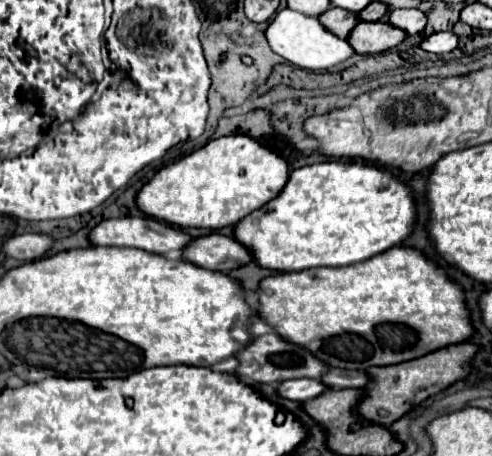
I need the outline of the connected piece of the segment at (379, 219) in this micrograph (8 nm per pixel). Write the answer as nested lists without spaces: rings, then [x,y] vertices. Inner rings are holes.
[[[330,160],[292,170],[286,188],[282,188],[282,192],[270,200],[270,204],[258,208],[258,212],[250,212],[250,216],[244,216],[234,226],[232,236],[244,248],[248,248],[260,268],[294,272],[314,266],[346,266],[368,260],[374,254],[400,244],[414,230],[414,222],[416,208],[412,202],[412,192],[404,182],[370,164]]]

